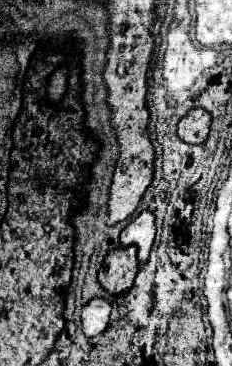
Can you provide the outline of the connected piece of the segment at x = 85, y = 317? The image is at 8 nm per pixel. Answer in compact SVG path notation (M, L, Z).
M92 299L84 309L82 309L82 325L84 325L84 335L86 337L96 337L108 327L108 317L110 317L110 303L106 299Z

